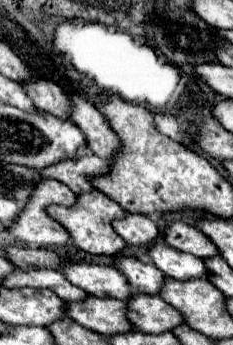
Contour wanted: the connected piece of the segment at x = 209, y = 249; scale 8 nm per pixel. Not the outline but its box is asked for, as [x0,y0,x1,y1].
[165,221,217,257]

